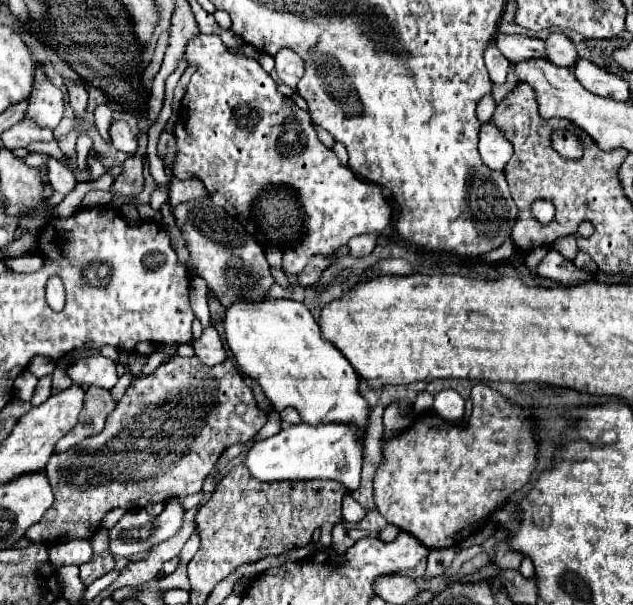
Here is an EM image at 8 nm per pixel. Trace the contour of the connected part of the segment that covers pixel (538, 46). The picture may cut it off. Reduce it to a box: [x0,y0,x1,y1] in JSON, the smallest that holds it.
[493,33,545,61]

